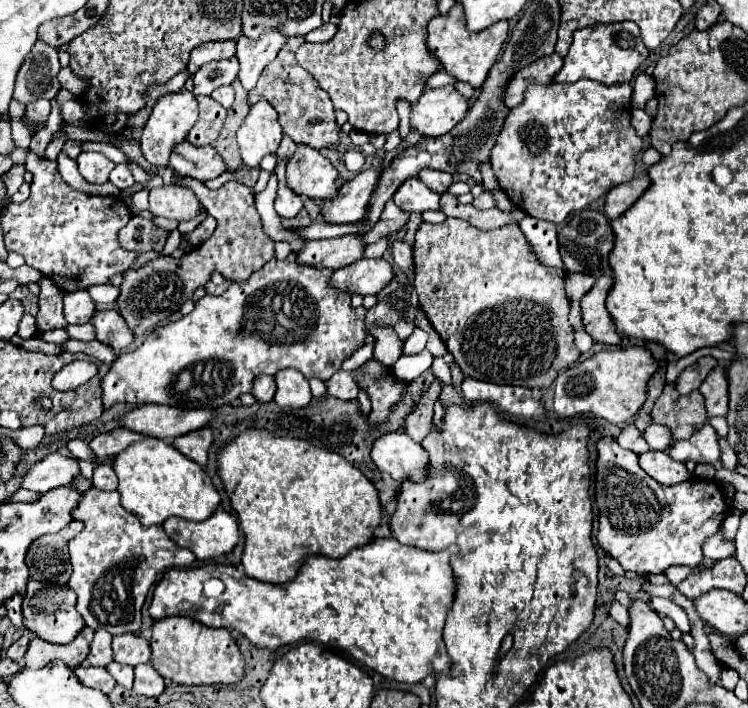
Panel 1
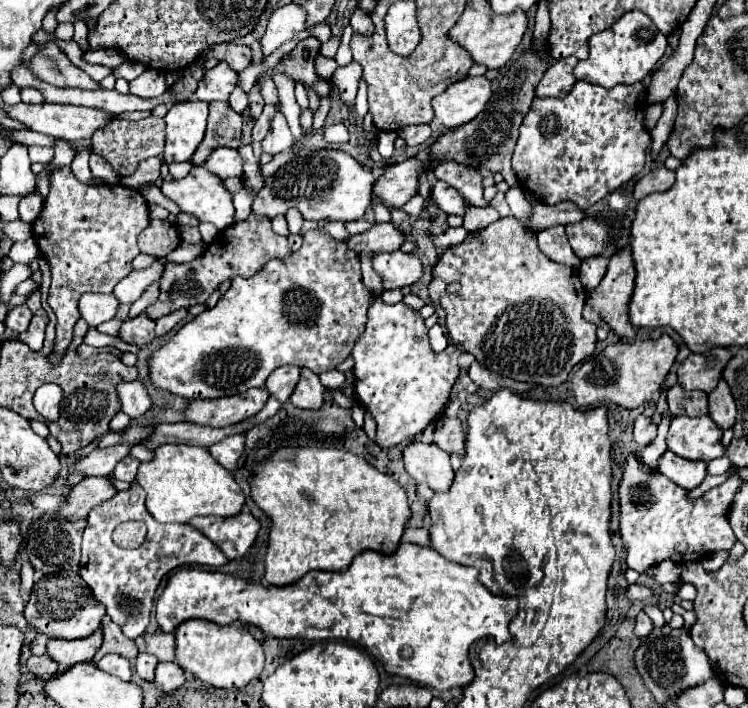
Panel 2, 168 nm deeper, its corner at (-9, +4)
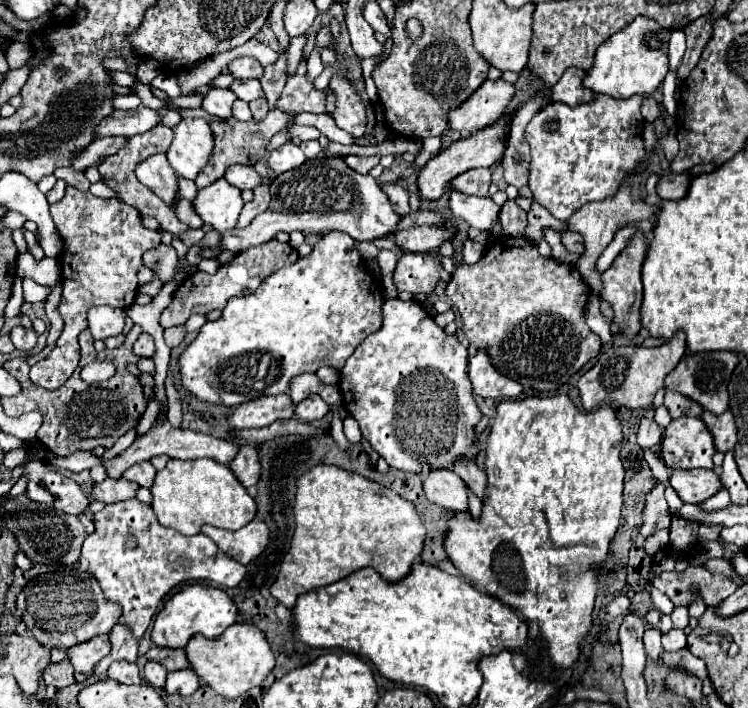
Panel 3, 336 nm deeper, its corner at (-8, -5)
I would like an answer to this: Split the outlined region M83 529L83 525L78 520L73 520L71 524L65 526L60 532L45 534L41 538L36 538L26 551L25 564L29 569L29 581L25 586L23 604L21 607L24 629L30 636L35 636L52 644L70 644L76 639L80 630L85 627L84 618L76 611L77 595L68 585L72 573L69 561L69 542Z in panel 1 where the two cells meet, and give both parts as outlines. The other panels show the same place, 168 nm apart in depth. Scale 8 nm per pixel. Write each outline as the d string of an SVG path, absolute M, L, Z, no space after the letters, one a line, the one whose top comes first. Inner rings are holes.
M73 520L60 532L36 538L26 551L25 564L29 569L29 579L68 585L72 573L69 542L82 529L83 525Z
M31 580L25 586L25 593L23 604L21 607L24 629L30 636L35 636L50 642L52 644L65 645L70 644L76 639L80 630L85 627L84 618L76 611L77 595L69 585L55 585L55 583L40 582Z

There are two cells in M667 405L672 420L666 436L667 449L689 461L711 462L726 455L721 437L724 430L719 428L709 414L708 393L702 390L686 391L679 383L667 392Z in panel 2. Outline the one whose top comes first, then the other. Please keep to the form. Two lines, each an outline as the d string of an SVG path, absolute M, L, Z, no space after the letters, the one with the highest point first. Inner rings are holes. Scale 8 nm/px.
M679 383L667 392L671 417L701 418L709 414L708 393L702 390L686 391Z
M708 415L701 418L672 417L666 436L667 449L689 461L711 462L726 455L721 437L724 430L719 428Z

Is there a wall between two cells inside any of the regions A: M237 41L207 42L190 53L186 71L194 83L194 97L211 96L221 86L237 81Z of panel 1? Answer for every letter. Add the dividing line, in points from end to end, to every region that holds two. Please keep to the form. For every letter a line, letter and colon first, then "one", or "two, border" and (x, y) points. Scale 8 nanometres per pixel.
A: two, border (234, 57), (208, 62), (191, 75)

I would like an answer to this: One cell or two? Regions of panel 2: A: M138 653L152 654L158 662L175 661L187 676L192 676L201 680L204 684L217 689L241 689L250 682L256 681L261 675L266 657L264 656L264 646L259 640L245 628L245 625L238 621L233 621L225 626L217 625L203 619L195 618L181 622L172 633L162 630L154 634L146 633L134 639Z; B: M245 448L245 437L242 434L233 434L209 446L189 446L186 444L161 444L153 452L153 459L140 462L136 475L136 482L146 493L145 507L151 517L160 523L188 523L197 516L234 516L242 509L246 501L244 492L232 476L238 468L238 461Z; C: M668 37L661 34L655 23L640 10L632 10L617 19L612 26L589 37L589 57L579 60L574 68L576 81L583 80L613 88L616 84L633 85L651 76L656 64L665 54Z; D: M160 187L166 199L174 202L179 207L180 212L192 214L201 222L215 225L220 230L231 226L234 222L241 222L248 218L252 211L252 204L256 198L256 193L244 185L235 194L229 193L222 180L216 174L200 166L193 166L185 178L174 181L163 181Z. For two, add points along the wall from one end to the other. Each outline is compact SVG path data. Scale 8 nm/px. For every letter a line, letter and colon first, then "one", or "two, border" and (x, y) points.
A: two, border (172, 632), (174, 635), (175, 660)
B: two, border (208, 448), (208, 452), (231, 473)
C: one
D: two, border (232, 194), (232, 204), (234, 207), (233, 222)

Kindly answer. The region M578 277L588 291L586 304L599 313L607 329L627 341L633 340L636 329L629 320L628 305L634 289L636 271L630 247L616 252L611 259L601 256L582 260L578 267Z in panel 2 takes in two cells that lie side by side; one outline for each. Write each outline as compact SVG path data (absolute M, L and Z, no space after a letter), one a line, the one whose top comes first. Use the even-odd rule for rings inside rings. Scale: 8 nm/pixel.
M626 247L620 252L616 252L610 259L607 272L597 285L596 289L588 291L586 304L590 305L593 310L599 313L603 319L607 329L615 332L619 337L623 337L627 341L633 340L636 335L636 329L631 325L628 316L628 305L634 289L634 280L636 278L636 271L631 255L630 247Z
M601 257L588 258L582 260L578 267L578 277L586 291L597 288L607 272L610 259Z

